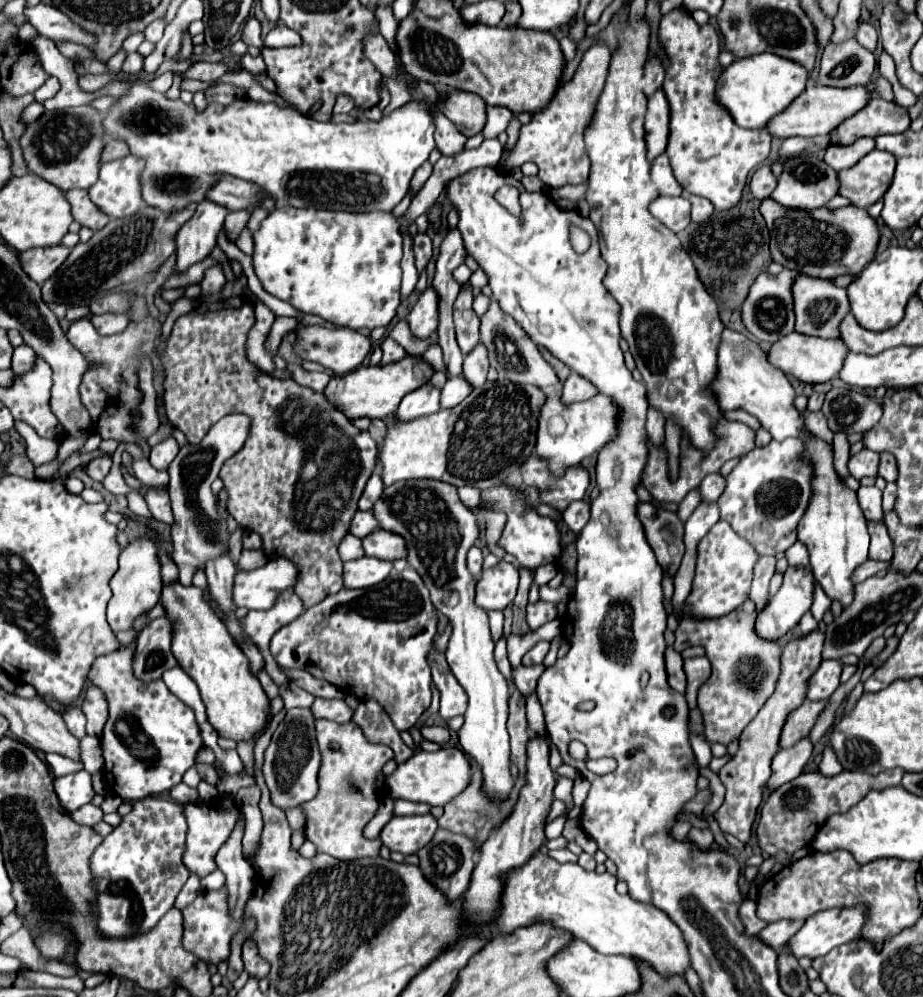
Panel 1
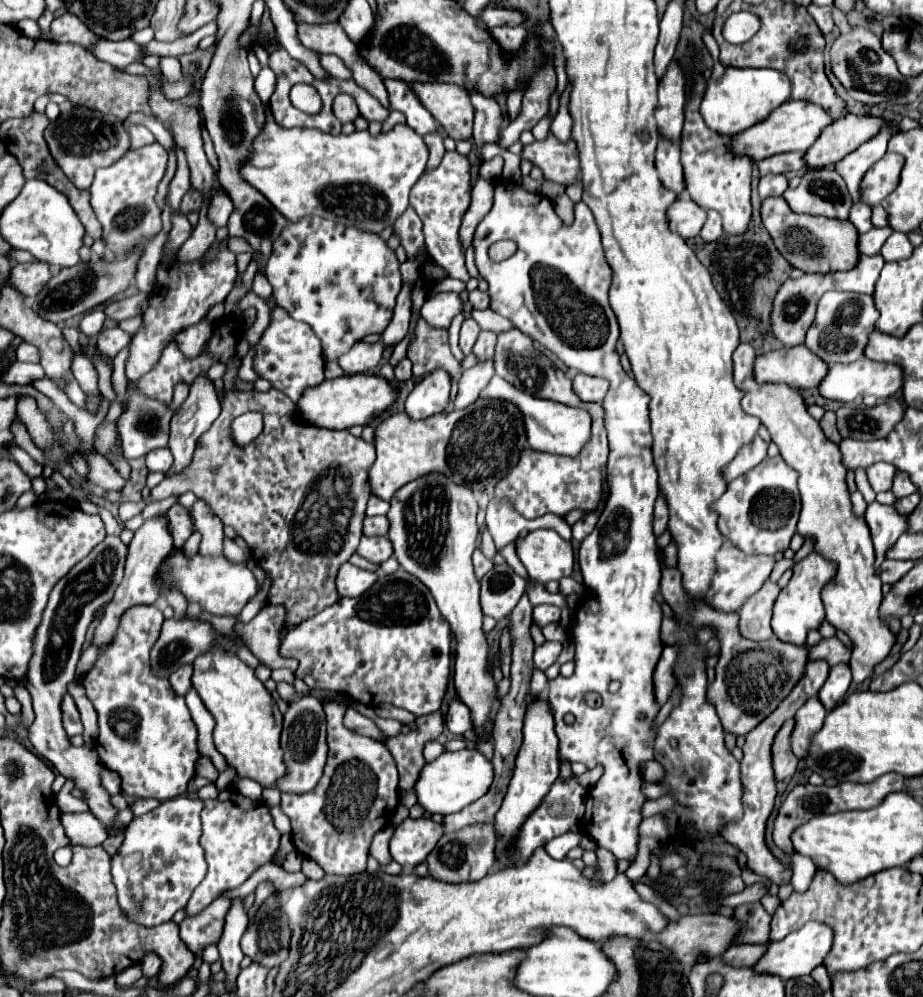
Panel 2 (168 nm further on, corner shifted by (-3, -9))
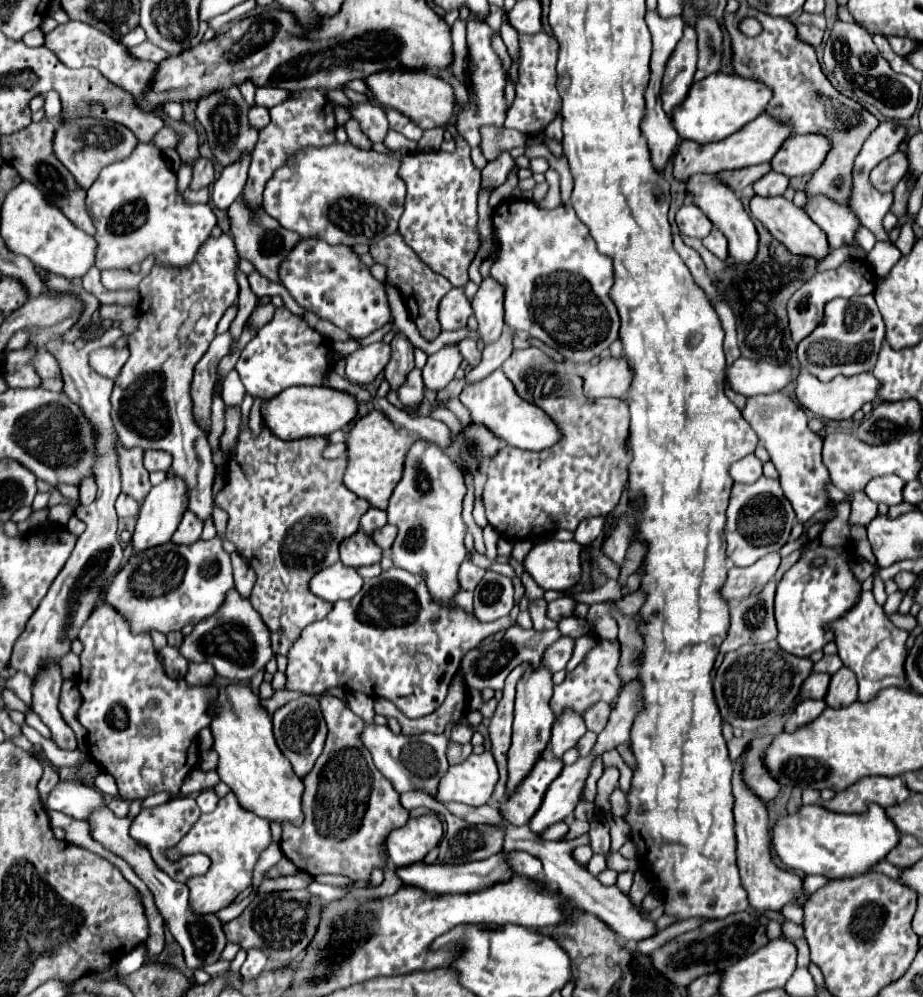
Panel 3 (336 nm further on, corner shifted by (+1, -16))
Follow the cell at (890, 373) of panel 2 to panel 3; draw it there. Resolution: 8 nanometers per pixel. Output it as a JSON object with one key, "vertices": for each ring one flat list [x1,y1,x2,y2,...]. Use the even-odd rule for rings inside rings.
{"vertices":[[800,372,796,378,796,398,800,406,810,410,814,416,820,416,824,420,848,420,854,412,862,408,862,404,876,400,876,378,872,374,856,374,856,376,836,376,830,382,820,382,816,376,808,372]]}

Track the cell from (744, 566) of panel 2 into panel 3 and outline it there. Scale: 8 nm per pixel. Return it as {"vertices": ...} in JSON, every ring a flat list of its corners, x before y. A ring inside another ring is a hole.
{"vertices":[[770,552,768,556,760,558,756,564,748,568,732,568,728,572,728,580,722,588,722,594,728,600,740,600,752,592,752,588,764,586,770,578,774,578,780,566,780,554]]}

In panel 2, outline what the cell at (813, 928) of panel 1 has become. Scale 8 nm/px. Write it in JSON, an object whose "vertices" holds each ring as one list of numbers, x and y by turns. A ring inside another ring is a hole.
{"vertices":[[810,921,806,923,802,929,786,935,782,941,772,941,766,955,756,963,756,971,764,971,764,973,772,973,782,977,782,981,788,981,792,977,802,977,802,975,810,975,810,971,818,965,824,963,826,955,832,949,832,937,834,931,828,925,822,925,818,921]]}

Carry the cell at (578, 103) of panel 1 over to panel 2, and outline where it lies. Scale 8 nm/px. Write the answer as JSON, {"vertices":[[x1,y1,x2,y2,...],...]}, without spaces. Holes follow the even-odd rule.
{"vertices":[[550,131,544,141,524,145,520,157,540,167,546,181,554,181,568,187,580,179,580,161,574,139,560,141]]}

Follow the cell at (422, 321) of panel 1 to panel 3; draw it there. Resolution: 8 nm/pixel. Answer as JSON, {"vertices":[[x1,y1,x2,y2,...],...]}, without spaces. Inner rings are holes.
{"vertices":[[452,288,440,302,440,324,442,330,460,330,466,326,466,320,474,314,470,300,464,294,464,288]]}

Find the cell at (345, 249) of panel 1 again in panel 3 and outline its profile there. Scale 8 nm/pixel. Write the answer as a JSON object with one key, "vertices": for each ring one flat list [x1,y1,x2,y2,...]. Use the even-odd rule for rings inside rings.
{"vertices":[[320,238,300,240,288,254,288,260,280,266,280,280,304,310,330,320,354,340,360,340,392,322,392,310,388,306,384,284,372,278,358,254,344,244,330,246]]}

